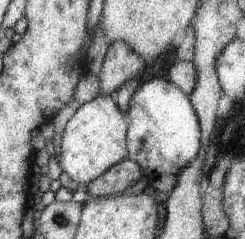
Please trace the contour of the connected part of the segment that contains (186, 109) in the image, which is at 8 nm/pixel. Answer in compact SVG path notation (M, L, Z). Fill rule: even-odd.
M155 77L141 83L126 111L126 158L137 163L147 181L164 174L179 175L199 153L200 128L189 97L167 81Z

